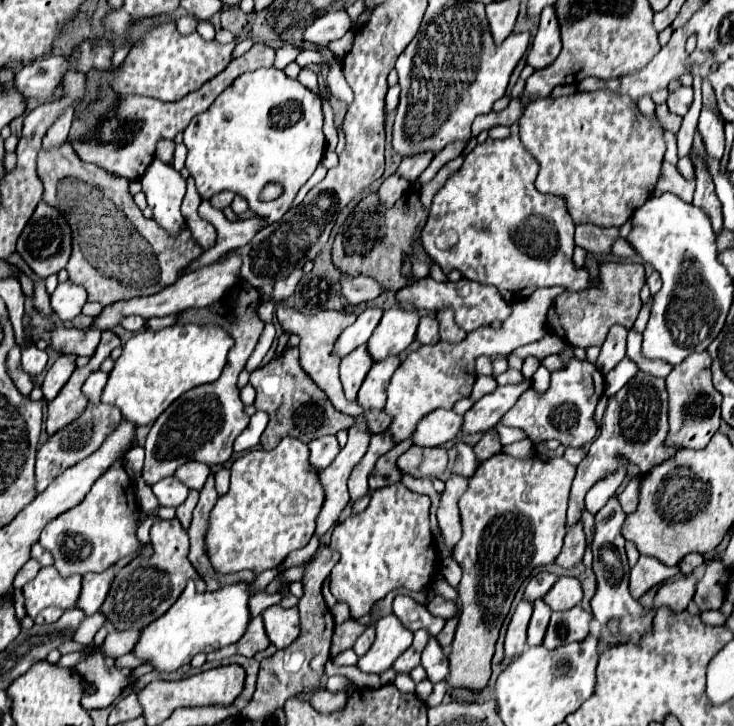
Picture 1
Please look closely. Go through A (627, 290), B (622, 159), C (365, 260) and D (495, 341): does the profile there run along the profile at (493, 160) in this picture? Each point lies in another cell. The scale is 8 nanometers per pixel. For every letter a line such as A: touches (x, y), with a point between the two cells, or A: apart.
A: touches (582, 290)
B: touches (536, 178)
C: touches (424, 224)
D: touches (540, 288)

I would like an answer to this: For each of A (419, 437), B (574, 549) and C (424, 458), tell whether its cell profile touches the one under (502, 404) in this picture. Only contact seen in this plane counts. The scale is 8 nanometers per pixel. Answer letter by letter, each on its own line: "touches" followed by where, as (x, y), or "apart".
A: touches (461, 424)
B: apart
C: apart

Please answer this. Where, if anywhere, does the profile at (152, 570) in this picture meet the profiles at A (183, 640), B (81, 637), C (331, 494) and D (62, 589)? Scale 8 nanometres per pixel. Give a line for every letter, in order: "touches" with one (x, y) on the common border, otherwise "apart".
A: touches (175, 601)
B: touches (103, 617)
C: apart
D: apart

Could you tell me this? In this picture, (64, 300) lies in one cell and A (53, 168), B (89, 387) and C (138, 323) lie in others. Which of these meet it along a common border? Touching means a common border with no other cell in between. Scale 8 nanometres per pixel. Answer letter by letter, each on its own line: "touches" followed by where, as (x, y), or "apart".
A: touches (81, 286)
B: apart
C: apart

